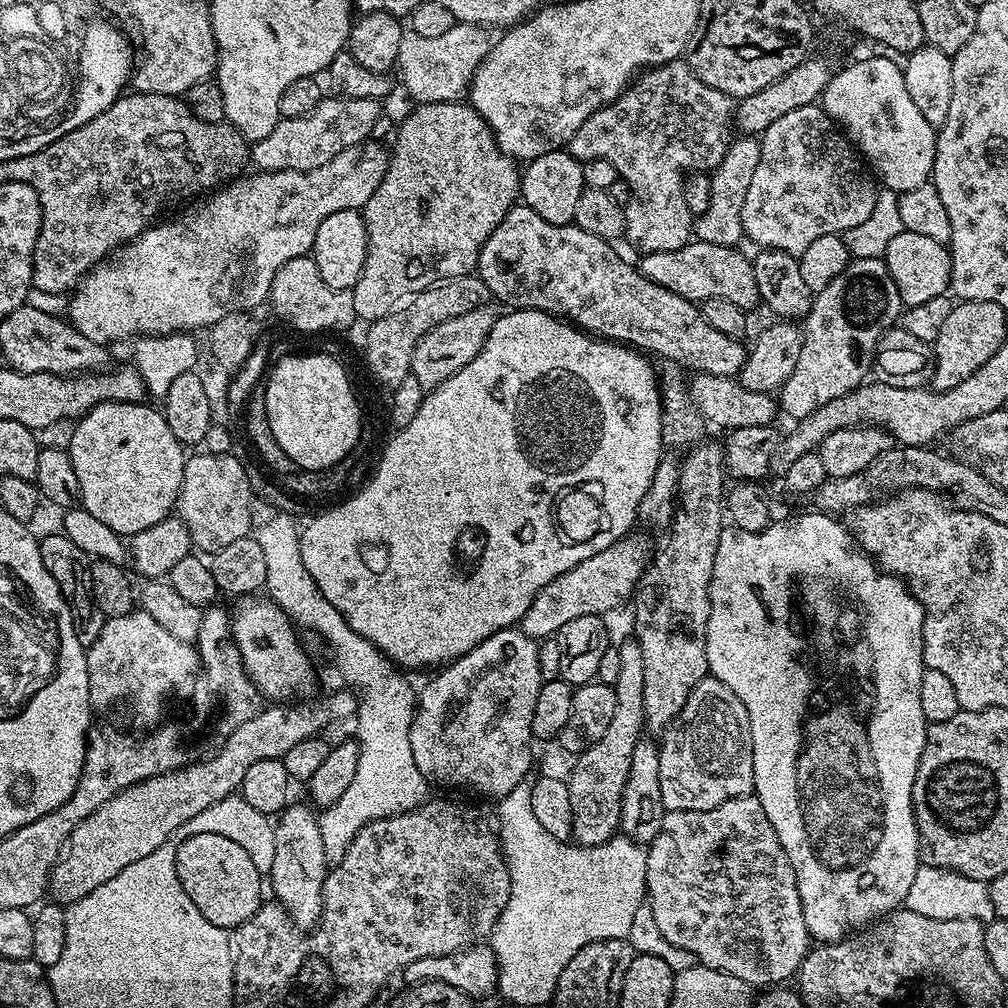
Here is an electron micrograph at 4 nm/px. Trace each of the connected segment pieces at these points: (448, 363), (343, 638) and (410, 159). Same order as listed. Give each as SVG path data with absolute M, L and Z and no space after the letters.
M485 302L474 310L466 310L466 314L458 314L458 318L442 322L442 326L434 326L434 330L427 332L414 346L410 374L418 378L418 386L425 390L436 388L446 382L446 378L458 374L458 370L462 370L466 362L474 362L474 358L478 358L478 350L482 350L490 330L494 330L494 322L498 322L501 314L499 303Z
M278 512L274 515L276 516L266 521L261 527L259 525L254 534L254 539L259 542L262 554L265 555L267 574L265 591L269 599L279 605L294 622L304 623L310 631L317 632L332 647L332 652L336 655L336 668L340 671L341 678L349 684L345 685L358 697L354 717L354 725L356 724L354 736L360 746L358 770L354 770L354 778L349 788L342 793L342 798L338 798L338 802L334 802L319 813L322 846L326 846L326 858L330 862L335 862L343 858L358 832L362 830L362 826L387 816L397 816L412 808L418 808L429 799L430 784L425 780L421 770L418 770L410 746L411 724L416 717L418 692L416 688L412 689L412 684L406 677L396 674L398 670L392 661L382 655L369 640L362 638L362 634L355 632L346 622L346 618L342 618L342 614L334 610L330 602L327 602L325 596L318 590L317 583L311 578L305 563L302 562L300 530L298 524L296 528L294 520L296 518L291 513Z
M447 100L433 104L416 104L413 109L413 112L401 124L399 121L394 132L396 145L391 145L386 174L382 178L378 190L374 190L370 202L366 202L362 209L368 235L368 257L364 263L364 273L350 291L354 298L356 315L364 322L371 322L390 314L405 296L413 296L415 292L421 292L423 288L431 288L433 284L439 284L441 280L452 280L455 276L467 276L475 273L480 263L480 251L486 238L490 238L490 234L494 234L498 222L502 222L502 218L506 218L506 214L520 200L521 169L518 167L517 161L501 150L500 145L496 142L496 136L492 133L491 126L476 113L476 109L472 107L471 103Z

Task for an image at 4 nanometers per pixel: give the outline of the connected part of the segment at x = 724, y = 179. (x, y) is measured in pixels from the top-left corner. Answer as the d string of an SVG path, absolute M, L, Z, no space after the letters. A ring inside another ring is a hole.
M744 134L741 140L733 139L728 145L722 162L711 173L712 193L706 212L697 215L694 220L694 236L714 246L727 248L739 245L744 236L742 226L742 201L746 198L746 189L750 187L750 178L754 178L754 166L758 166L760 141L755 135Z

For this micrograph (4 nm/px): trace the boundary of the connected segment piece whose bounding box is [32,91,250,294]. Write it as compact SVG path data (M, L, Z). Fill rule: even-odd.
M137 91L131 94L132 96L128 95L121 95L119 100L114 101L106 110L102 110L102 114L98 114L90 122L77 124L74 130L70 130L70 134L66 134L61 140L50 142L42 150L36 152L36 184L34 185L34 190L38 194L38 202L42 206L42 226L38 234L34 266L32 267L33 288L46 290L47 292L59 292L61 294L71 293L97 264L107 261L125 242L136 239L147 228L153 227L154 221L157 219L155 216L167 204L176 204L179 200L189 199L188 201L191 201L193 197L203 193L205 190L215 190L225 182L239 177L245 171L244 163L246 165L249 163L249 141L244 139L243 134L233 124L227 122L211 124L210 122L198 119L187 103L178 96Z

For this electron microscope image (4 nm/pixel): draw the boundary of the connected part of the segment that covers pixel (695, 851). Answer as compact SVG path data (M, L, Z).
M753 794L739 796L733 800L722 802L722 806L714 806L714 810L682 810L681 812L665 811L662 826L658 834L647 845L646 882L648 891L646 905L653 911L655 925L661 930L666 941L676 947L684 947L697 956L699 963L706 968L722 970L726 974L734 974L734 978L742 978L742 982L753 986L780 986L788 979L795 977L800 971L810 947L810 937L806 930L806 920L802 918L802 902L798 898L796 872L786 858L786 850L782 842L774 834L774 826L770 826L770 818L766 818L766 810L762 810L762 802Z

